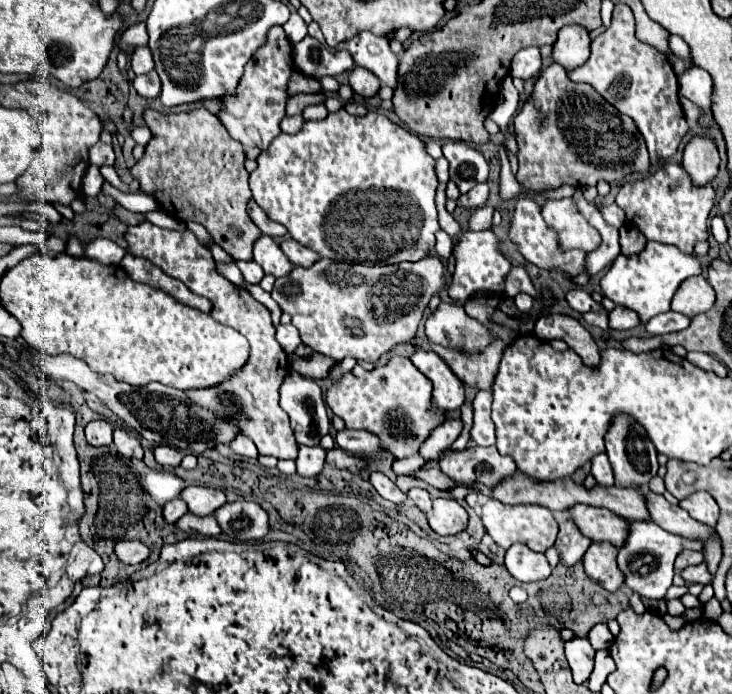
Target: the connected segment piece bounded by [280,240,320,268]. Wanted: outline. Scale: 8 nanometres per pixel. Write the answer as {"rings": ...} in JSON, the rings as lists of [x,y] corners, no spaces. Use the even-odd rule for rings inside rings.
{"rings":[[[284,240],[280,248],[282,248],[282,252],[288,256],[288,260],[290,260],[292,264],[304,266],[304,268],[312,266],[312,262],[316,262],[316,260],[320,258],[320,256],[314,254],[314,250],[310,250],[310,248],[306,248],[306,246],[298,244],[296,240]]]}

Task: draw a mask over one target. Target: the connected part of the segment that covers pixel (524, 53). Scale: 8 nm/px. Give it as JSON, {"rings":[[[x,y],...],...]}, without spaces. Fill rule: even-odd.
{"rings":[[[530,46],[530,48],[520,50],[520,52],[512,58],[512,64],[510,64],[510,76],[528,80],[528,78],[532,78],[532,76],[536,76],[536,74],[540,72],[540,66],[542,66],[540,48]]]}

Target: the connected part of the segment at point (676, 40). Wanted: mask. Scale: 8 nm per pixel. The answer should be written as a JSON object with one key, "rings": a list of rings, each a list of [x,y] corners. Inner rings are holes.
{"rings":[[[670,36],[670,38],[668,38],[668,46],[670,46],[670,52],[672,52],[672,54],[690,60],[690,48],[688,48],[688,44],[686,44],[680,36]]]}

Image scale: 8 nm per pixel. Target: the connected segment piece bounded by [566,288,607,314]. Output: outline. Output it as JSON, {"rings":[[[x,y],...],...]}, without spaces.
{"rings":[[[580,288],[570,290],[570,292],[566,294],[566,300],[568,300],[570,308],[572,308],[572,310],[576,310],[576,312],[580,312],[580,314],[586,314],[586,312],[590,312],[590,310],[594,312],[601,311],[607,314],[605,308],[602,308],[600,304],[596,304],[596,302],[592,300],[592,296],[590,296],[588,292],[580,290]]]}

